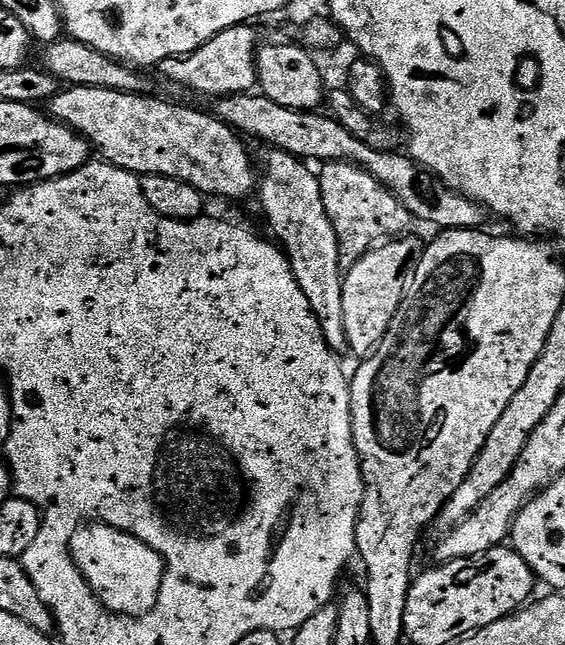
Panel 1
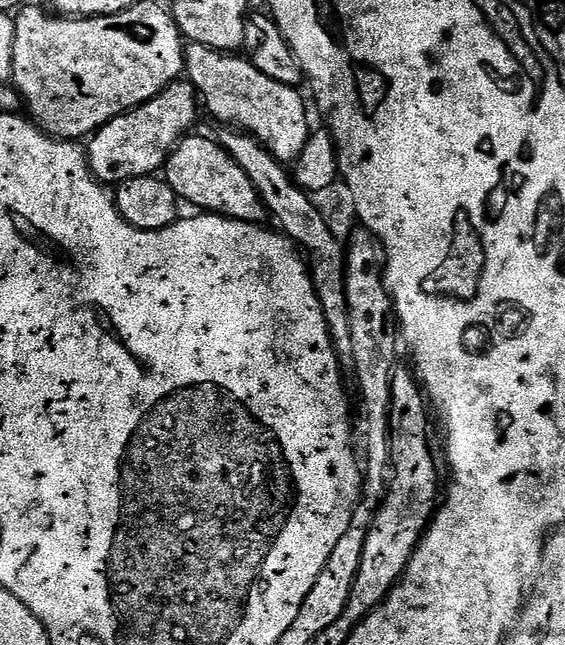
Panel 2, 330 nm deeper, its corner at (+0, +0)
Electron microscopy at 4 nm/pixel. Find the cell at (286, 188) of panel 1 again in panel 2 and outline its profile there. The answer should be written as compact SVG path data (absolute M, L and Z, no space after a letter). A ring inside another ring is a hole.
M189 43L184 50L184 70L189 84L196 87L203 107L216 120L221 120L224 126L247 132L254 137L274 158L281 162L295 162L303 152L308 142L310 128L308 128L308 108L299 95L297 89L282 86L282 82L274 82L274 78L266 78L262 70L253 66L252 61L240 54L219 52L210 46Z

